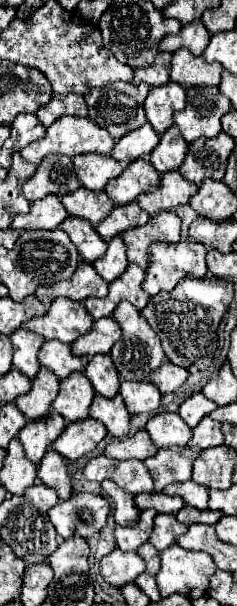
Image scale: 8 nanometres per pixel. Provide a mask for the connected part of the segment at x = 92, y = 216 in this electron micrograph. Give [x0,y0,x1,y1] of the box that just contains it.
[61,188,113,228]

